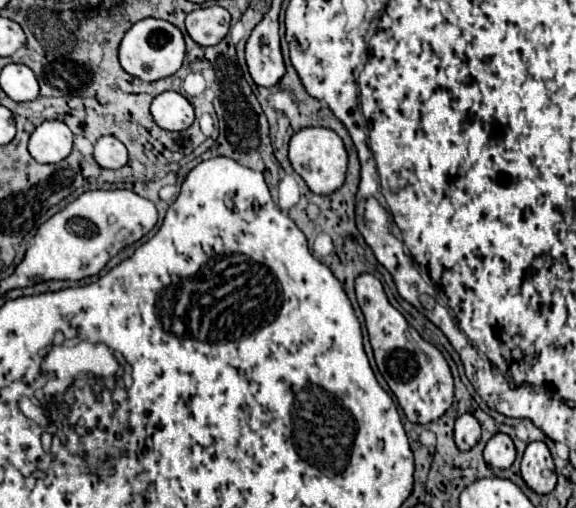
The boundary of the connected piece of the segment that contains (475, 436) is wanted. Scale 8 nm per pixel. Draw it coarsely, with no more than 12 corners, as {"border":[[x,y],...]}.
{"border":[[474,414],[456,418],[454,442],[470,450],[480,440],[480,422]]}

